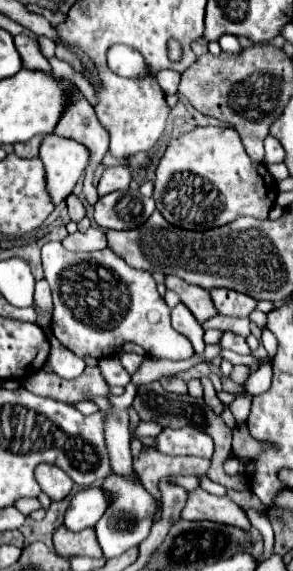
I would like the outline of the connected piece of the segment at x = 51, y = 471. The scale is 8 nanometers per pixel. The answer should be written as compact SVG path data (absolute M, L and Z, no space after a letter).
M49 463L37 465L35 479L41 485L41 491L45 495L49 495L51 501L65 499L71 493L71 489L73 489L73 481L67 477L67 473L61 471L55 465L49 465Z

